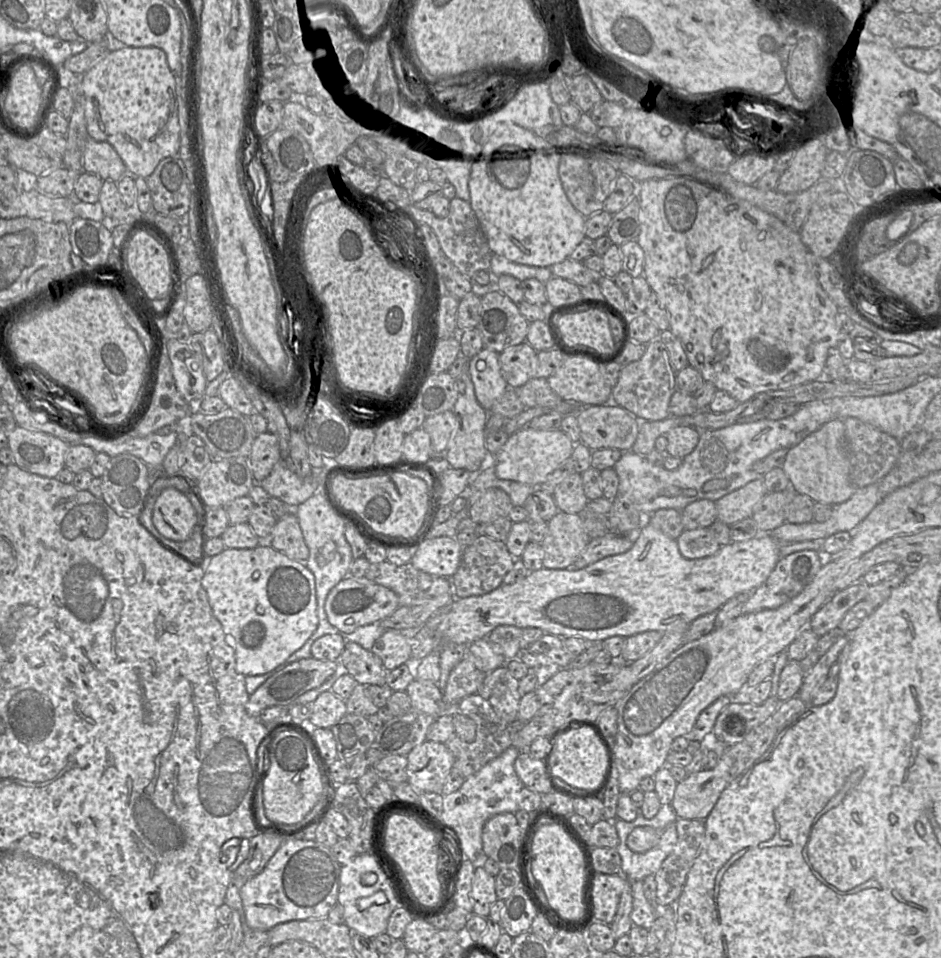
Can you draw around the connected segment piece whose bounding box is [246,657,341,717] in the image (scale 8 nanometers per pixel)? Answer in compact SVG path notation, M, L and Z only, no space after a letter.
M313 657L297 660L282 670L274 673L254 693L249 696L246 710L249 715L259 717L260 713L269 707L289 707L306 692L320 687L334 674L339 674L341 668L336 660L317 660Z

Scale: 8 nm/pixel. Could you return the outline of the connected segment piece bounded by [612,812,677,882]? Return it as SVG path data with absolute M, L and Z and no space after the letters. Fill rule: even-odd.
M640 812L635 819L636 824L617 817L612 821L619 837L616 849L621 858L621 874L630 882L642 881L648 876L654 876L677 842L676 826L670 824L661 831L658 844L649 851L635 853L630 850L626 843L628 835L639 825L648 824L648 821L650 819L645 818Z

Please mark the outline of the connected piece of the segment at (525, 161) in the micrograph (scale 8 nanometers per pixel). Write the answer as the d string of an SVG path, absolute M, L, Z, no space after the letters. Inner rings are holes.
M501 122L472 164L468 180L473 209L492 254L511 262L550 267L567 259L585 237L585 217L570 203L558 175L560 153L533 131Z

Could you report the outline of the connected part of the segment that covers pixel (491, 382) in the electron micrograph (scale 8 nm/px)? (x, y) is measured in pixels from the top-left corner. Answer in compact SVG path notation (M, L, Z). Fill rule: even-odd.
M483 348L468 360L468 372L479 404L489 412L495 402L509 388L500 365L499 354Z

